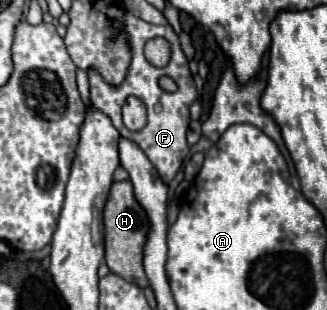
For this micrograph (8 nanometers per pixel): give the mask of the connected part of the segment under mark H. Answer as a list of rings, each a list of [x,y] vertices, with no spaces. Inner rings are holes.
[[[118,181],[112,183],[108,203],[104,207],[104,233],[106,233],[106,263],[112,273],[124,277],[126,281],[134,281],[140,289],[148,287],[148,279],[142,265],[142,253],[144,243],[148,235],[148,215],[142,209],[142,205],[136,201],[132,183],[130,181]]]

